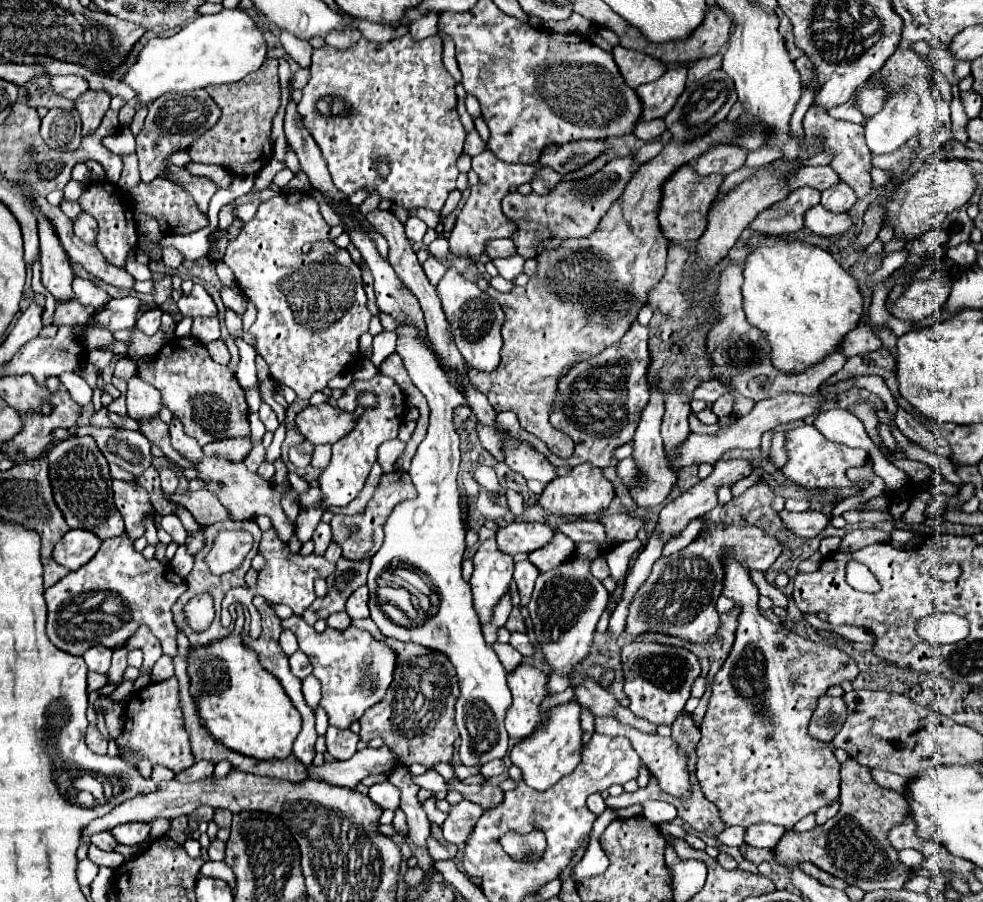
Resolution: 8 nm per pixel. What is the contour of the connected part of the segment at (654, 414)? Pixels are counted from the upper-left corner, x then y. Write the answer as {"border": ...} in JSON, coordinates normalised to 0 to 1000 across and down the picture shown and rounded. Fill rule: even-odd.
{"border":[[[665,428],[665,435],[661,437],[661,443],[657,448],[657,452],[651,459],[651,470],[647,475],[647,483],[645,483],[645,510],[649,512],[649,517],[653,517],[653,539],[643,543],[643,554],[653,561],[653,563],[665,563],[669,559],[675,559],[678,552],[682,550],[686,537],[688,537],[688,525],[684,525],[682,521],[678,521],[678,512],[675,512],[675,490],[671,483],[671,470],[673,470],[673,461],[675,461],[675,439],[671,439],[669,428]]]}

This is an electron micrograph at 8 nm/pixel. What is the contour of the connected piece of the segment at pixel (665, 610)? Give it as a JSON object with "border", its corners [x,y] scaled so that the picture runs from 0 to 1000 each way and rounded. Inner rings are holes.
{"border":[[[730,581],[726,585],[718,585],[718,590],[714,590],[696,610],[665,623],[661,639],[641,667],[637,701],[643,707],[653,703],[653,698],[665,698],[704,714],[726,712],[732,696],[728,665],[737,654],[737,619],[747,619],[761,634],[779,634],[793,612],[793,601],[769,583]]]}

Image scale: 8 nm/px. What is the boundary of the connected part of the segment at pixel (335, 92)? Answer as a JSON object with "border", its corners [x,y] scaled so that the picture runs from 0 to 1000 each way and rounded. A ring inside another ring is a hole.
{"border":[[[411,38],[397,47],[366,42],[354,55],[328,51],[317,58],[315,82],[313,93],[307,98],[303,126],[326,162],[340,206],[352,217],[372,211],[374,215],[383,213],[389,222],[397,222],[413,233],[431,228],[448,235],[456,215],[464,208],[464,177],[470,171],[474,153],[474,144],[464,122],[462,86],[450,71],[450,44],[446,40],[435,40],[423,47],[417,38]],[[385,175],[397,177],[397,193],[389,195],[385,191],[380,182]]]}

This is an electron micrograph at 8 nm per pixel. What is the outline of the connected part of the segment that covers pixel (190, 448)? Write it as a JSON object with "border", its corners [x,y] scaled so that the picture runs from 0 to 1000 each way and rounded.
{"border":[[[175,466],[175,470],[171,472],[173,475],[173,483],[175,483],[175,494],[177,499],[187,506],[191,512],[199,512],[199,523],[201,523],[201,530],[205,534],[224,534],[226,537],[226,543],[222,548],[222,554],[226,557],[226,561],[232,565],[234,570],[234,576],[238,579],[248,579],[248,576],[254,576],[254,574],[262,574],[262,572],[273,572],[277,576],[277,583],[283,592],[283,596],[287,596],[287,601],[293,601],[297,594],[299,594],[299,581],[293,576],[293,572],[289,570],[287,561],[285,561],[285,548],[277,541],[277,534],[271,534],[267,532],[260,523],[254,523],[248,512],[234,512],[230,508],[216,508],[216,506],[210,506],[205,501],[205,497],[201,494],[201,490],[197,490],[197,486],[189,483],[189,479],[185,477],[185,470],[181,466]]]}

